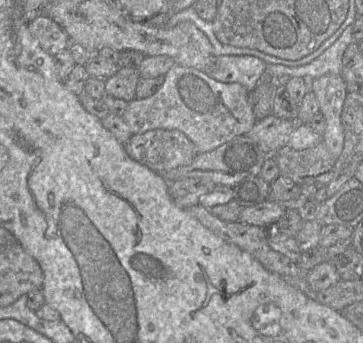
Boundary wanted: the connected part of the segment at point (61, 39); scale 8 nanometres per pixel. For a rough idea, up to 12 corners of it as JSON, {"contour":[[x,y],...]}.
{"contour":[[49,16],[28,29],[52,56],[67,47],[68,34]]}

